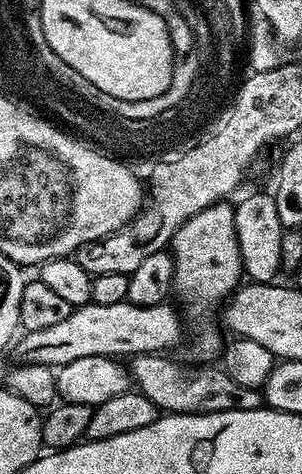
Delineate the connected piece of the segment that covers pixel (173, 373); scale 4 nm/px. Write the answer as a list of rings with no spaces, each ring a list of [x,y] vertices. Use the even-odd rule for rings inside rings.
[[[162,353],[137,354],[130,359],[129,373],[140,394],[145,395],[160,411],[172,414],[208,414],[209,412],[233,412],[257,410],[264,405],[262,389],[241,388],[215,364],[205,364],[196,374],[182,370],[175,362],[169,362]]]

